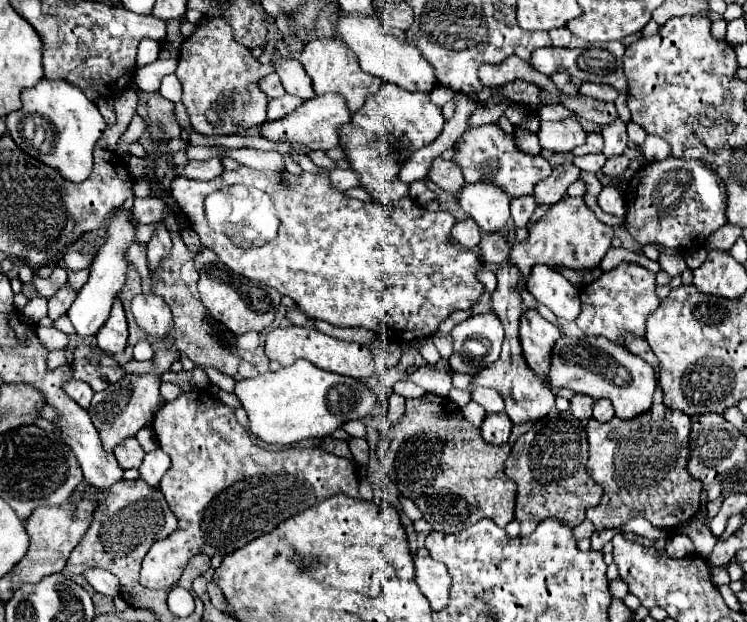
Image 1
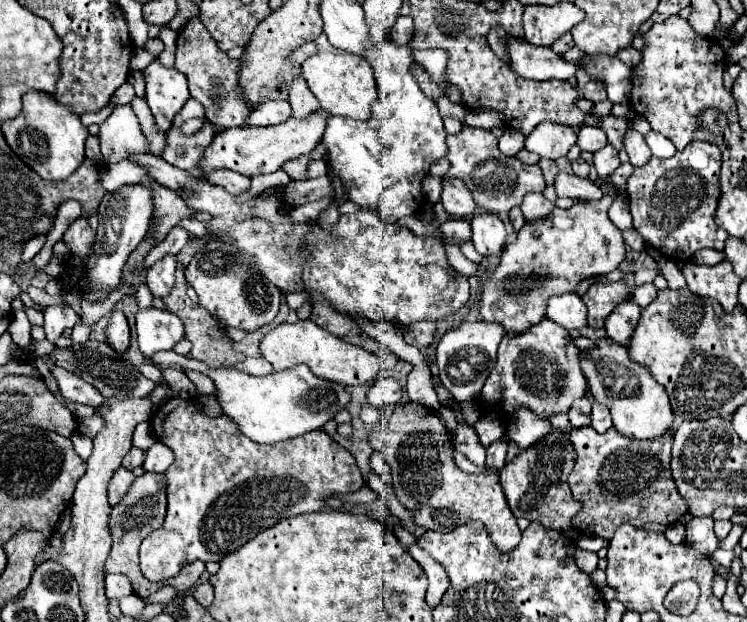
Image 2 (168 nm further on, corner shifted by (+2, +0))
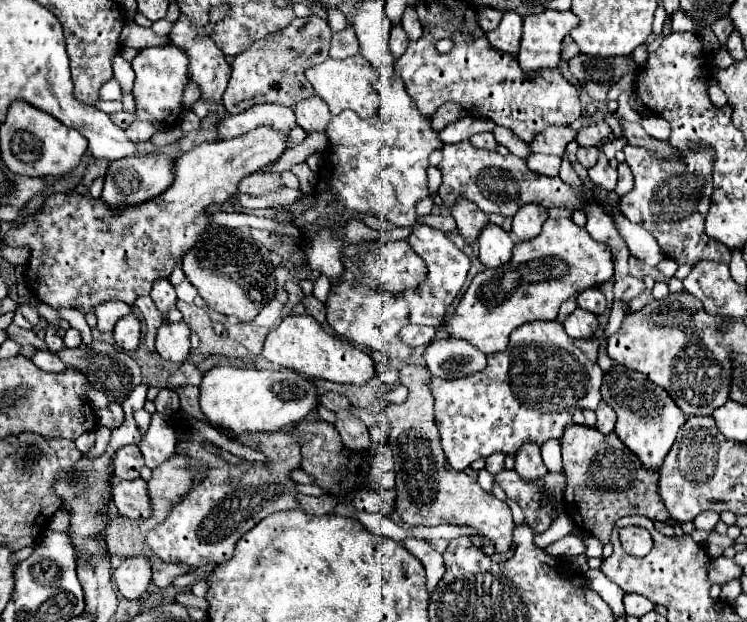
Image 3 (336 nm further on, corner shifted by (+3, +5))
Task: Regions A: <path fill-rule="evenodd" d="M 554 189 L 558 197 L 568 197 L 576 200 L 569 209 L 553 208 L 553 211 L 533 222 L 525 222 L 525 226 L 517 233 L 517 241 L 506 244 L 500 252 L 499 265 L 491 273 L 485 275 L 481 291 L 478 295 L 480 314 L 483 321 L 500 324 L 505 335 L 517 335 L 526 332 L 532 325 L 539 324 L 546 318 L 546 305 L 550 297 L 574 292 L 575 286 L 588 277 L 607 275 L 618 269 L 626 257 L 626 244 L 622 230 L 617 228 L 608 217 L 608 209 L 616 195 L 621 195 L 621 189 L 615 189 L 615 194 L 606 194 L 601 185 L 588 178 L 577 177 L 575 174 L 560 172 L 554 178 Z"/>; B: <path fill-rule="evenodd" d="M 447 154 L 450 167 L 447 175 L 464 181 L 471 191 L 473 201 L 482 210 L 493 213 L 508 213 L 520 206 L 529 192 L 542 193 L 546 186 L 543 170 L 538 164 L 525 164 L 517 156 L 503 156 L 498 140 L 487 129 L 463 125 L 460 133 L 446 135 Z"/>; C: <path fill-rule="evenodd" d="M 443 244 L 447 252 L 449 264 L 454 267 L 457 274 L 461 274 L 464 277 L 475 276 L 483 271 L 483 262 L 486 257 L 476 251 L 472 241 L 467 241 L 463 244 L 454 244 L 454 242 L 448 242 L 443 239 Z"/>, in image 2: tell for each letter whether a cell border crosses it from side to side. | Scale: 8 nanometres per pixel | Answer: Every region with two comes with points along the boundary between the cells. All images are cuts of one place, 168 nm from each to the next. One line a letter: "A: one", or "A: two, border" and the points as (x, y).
A: two, border (605, 193), (601, 198), (577, 201)
B: one
C: two, border (459, 245), (459, 250), (467, 258), (482, 263)

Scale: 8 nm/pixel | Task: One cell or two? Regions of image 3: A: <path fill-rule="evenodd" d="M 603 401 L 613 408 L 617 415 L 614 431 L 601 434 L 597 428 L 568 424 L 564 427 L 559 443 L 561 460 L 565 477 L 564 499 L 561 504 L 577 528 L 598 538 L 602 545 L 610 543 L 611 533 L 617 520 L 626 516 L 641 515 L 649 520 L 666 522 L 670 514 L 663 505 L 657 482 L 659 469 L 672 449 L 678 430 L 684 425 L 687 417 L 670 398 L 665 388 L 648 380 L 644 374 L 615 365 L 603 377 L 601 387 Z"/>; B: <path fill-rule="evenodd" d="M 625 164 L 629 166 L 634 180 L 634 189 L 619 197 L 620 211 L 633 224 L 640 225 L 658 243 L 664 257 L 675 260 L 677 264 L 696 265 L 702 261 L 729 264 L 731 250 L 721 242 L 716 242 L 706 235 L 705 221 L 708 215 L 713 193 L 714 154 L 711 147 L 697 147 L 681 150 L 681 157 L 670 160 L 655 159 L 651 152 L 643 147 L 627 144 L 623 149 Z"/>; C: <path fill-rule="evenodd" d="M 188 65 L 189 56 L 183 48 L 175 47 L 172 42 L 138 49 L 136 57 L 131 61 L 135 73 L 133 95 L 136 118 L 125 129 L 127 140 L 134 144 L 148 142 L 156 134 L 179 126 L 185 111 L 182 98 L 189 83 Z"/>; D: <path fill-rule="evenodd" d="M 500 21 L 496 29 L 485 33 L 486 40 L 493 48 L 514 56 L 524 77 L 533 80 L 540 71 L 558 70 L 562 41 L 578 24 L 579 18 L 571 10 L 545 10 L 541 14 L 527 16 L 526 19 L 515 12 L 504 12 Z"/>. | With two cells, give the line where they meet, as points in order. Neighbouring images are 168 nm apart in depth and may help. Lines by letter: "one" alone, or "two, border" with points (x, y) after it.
A: two, border (613, 431), (647, 468), (658, 471)
B: one
C: one
D: two, border (523, 19), (519, 47), (515, 57)

